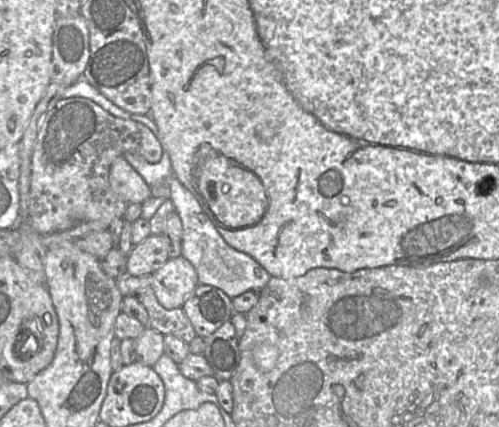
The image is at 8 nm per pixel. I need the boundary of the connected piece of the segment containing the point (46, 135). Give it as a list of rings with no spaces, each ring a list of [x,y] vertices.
[[[84,97],[58,99],[45,115],[37,135],[26,222],[38,233],[48,235],[69,230],[81,222],[100,222],[109,226],[114,219],[123,218],[128,203],[113,191],[109,175],[115,159],[125,153],[138,155],[148,163],[157,163],[162,157],[162,144],[143,124],[115,117],[90,99]]]

